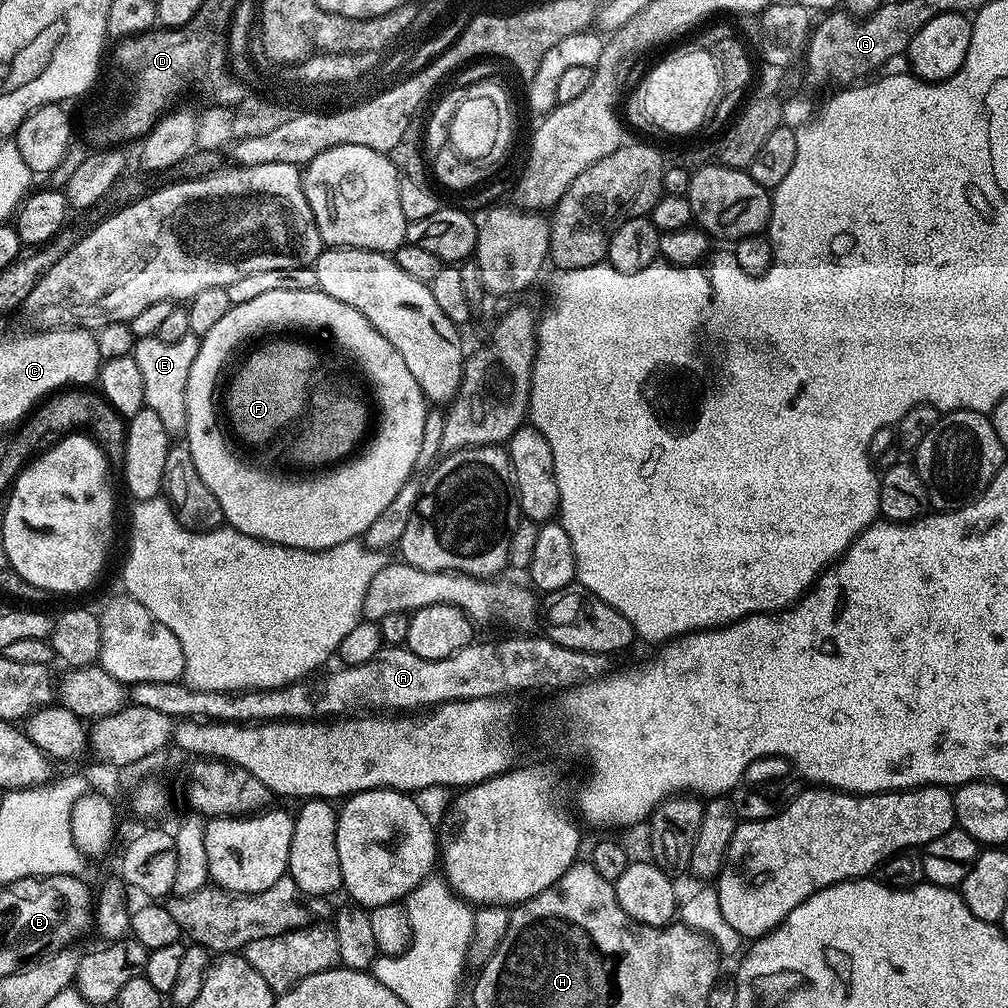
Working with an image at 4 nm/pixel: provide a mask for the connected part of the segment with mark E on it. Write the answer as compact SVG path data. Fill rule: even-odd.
M192 332L186 338L178 338L178 342L162 342L156 335L142 337L132 349L134 362L142 370L145 405L158 414L170 438L183 437L186 430L186 378L190 378L190 365L198 358L199 349L200 337Z

